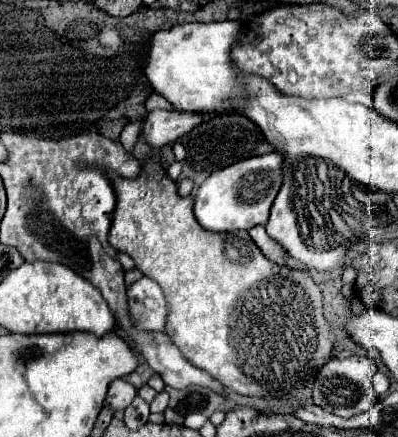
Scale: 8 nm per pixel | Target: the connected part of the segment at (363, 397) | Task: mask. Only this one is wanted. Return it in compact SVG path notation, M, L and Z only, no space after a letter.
M351 355L347 359L329 359L317 373L313 381L313 403L323 407L325 411L331 411L339 417L355 417L363 411L369 411L377 403L377 393L373 391L371 377L377 373L377 365L367 355Z

